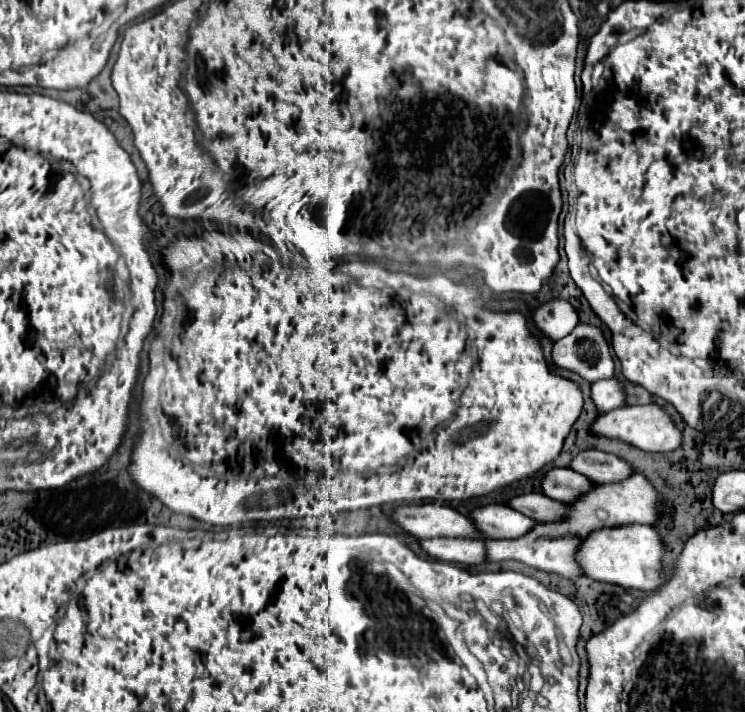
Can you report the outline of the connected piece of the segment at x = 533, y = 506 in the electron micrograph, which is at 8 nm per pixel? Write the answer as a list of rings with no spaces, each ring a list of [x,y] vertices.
[[[531,492],[531,494],[521,494],[509,500],[509,506],[525,516],[529,516],[535,522],[555,522],[559,514],[563,514],[563,504],[557,500],[551,500],[543,494]]]

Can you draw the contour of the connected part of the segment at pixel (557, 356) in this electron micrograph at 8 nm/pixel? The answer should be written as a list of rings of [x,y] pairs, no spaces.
[[[577,324],[569,336],[553,344],[551,362],[579,374],[589,384],[613,378],[613,358],[597,326]]]

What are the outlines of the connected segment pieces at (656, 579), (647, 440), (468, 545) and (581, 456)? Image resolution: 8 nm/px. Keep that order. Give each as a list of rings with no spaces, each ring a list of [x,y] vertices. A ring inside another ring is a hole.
[[[625,524],[591,532],[575,552],[575,562],[581,568],[581,572],[591,580],[635,590],[655,590],[667,580],[667,574],[661,566],[663,550],[665,546],[651,526]]]
[[[657,404],[651,406],[621,406],[617,410],[609,410],[605,414],[599,414],[591,424],[589,432],[603,438],[615,438],[625,444],[631,444],[639,450],[647,452],[671,452],[681,446],[681,432],[673,424],[667,412],[663,412]]]
[[[429,538],[419,540],[421,548],[437,560],[457,564],[479,564],[483,558],[483,542],[475,538]]]
[[[601,450],[579,452],[569,462],[569,468],[587,476],[591,482],[617,482],[619,478],[627,478],[627,474],[633,472],[625,460]]]

